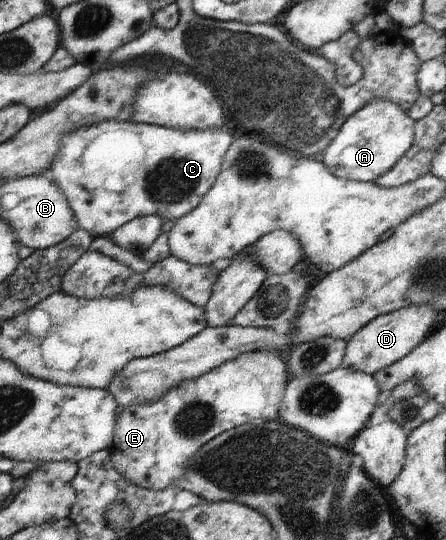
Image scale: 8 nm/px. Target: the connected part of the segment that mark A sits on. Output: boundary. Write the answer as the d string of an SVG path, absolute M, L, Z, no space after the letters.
M372 100L345 119L336 138L328 143L319 159L326 165L328 172L344 180L375 180L388 172L412 146L414 123L407 111L390 100Z

